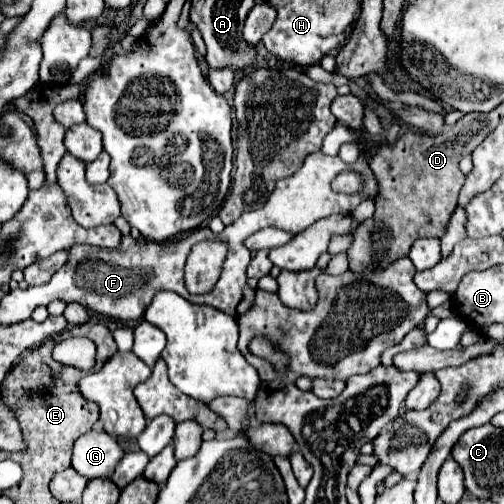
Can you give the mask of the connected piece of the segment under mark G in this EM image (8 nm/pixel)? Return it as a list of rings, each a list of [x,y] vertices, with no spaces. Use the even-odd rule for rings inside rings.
[[[89,431],[85,437],[75,441],[73,469],[85,479],[111,477],[121,457],[123,449],[117,439],[103,431]]]

